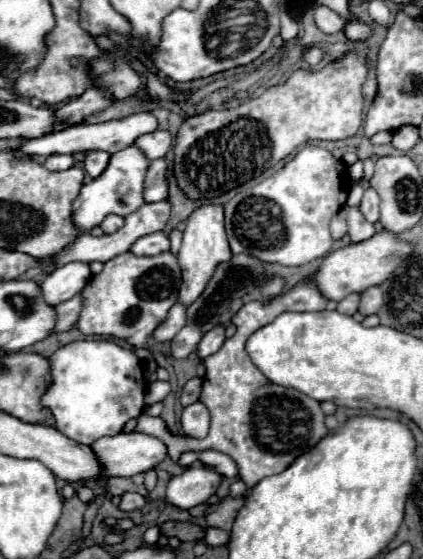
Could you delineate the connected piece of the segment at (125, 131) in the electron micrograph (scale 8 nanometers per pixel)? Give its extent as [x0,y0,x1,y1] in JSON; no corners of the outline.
[19,111,157,155]

